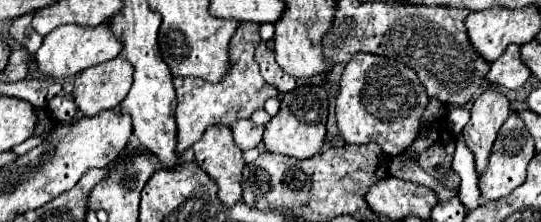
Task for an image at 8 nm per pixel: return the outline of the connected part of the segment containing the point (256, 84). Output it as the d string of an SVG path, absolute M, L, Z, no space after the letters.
M241 22L241 26L237 28L233 40L231 40L231 72L227 72L227 76L217 82L217 84L209 84L205 80L181 80L175 78L175 90L177 90L177 128L179 128L179 144L177 144L177 152L183 154L187 148L191 148L201 134L205 132L205 128L213 126L213 124L225 124L231 126L233 122L241 120L241 118L251 118L251 114L255 110L261 110L267 98L281 98L283 92L269 86L259 68L257 62L253 60L253 52L257 48L257 44L261 42L259 36L259 24L253 22Z

